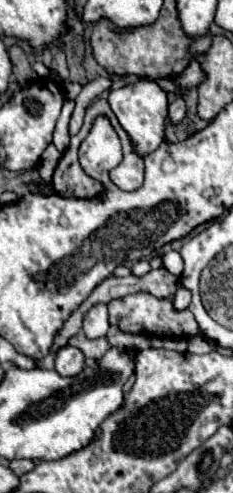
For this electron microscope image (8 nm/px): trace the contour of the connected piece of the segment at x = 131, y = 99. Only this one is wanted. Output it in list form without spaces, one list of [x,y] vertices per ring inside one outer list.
[[[139,79],[137,83],[113,89],[109,93],[109,105],[119,119],[121,127],[131,139],[131,145],[139,157],[147,157],[165,141],[165,121],[167,121],[167,95],[153,81]]]

